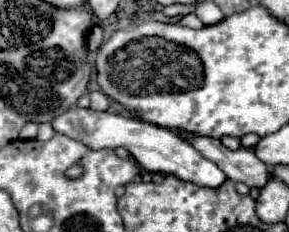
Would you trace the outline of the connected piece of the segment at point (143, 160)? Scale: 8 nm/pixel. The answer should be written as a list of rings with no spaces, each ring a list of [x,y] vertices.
[[[72,106],[72,110],[66,110],[64,114],[56,116],[52,120],[52,128],[58,134],[64,134],[68,138],[76,138],[78,142],[84,142],[84,146],[92,150],[102,150],[102,148],[126,148],[134,160],[148,172],[158,172],[158,174],[172,174],[180,180],[194,182],[198,186],[206,188],[220,188],[226,180],[226,174],[210,160],[206,160],[198,150],[194,150],[190,144],[180,140],[174,130],[160,128],[156,124],[148,124],[140,118],[126,118],[120,114],[110,114],[110,112],[96,112],[90,108],[78,108]]]

